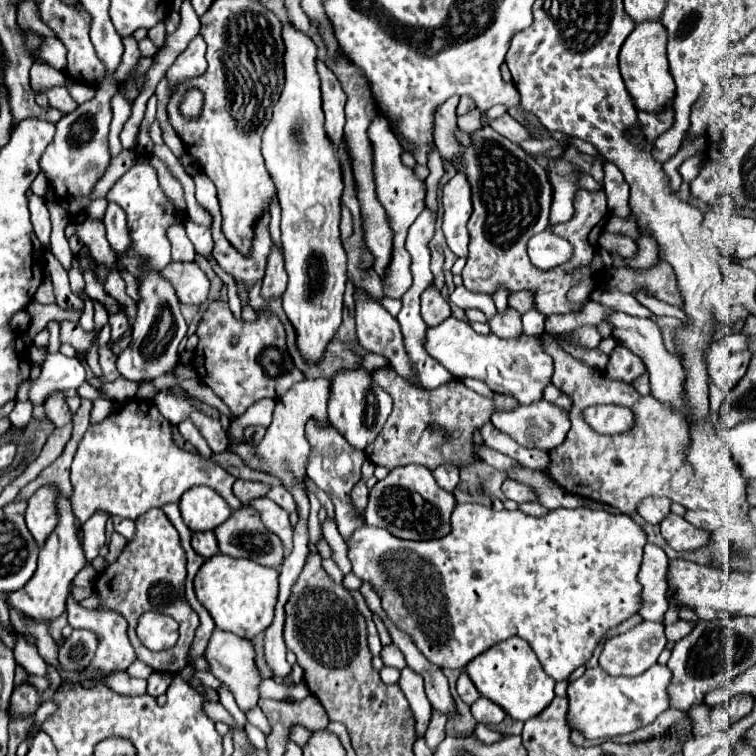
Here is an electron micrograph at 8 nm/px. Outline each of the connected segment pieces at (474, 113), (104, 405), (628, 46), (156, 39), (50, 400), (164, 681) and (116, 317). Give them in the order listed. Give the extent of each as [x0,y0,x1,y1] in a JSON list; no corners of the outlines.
[[458,108,482,132],[90,398,122,422],[620,20,676,112],[148,22,166,48],[44,392,72,426],[148,672,174,698],[108,304,130,342]]

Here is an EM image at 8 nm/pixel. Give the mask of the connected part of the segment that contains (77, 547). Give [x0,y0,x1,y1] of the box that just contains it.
[6,494,88,622]

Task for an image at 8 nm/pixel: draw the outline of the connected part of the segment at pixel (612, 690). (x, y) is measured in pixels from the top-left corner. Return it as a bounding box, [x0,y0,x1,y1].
[566,664,672,740]

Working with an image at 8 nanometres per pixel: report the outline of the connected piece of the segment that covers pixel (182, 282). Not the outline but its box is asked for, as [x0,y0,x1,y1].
[162,262,210,306]

